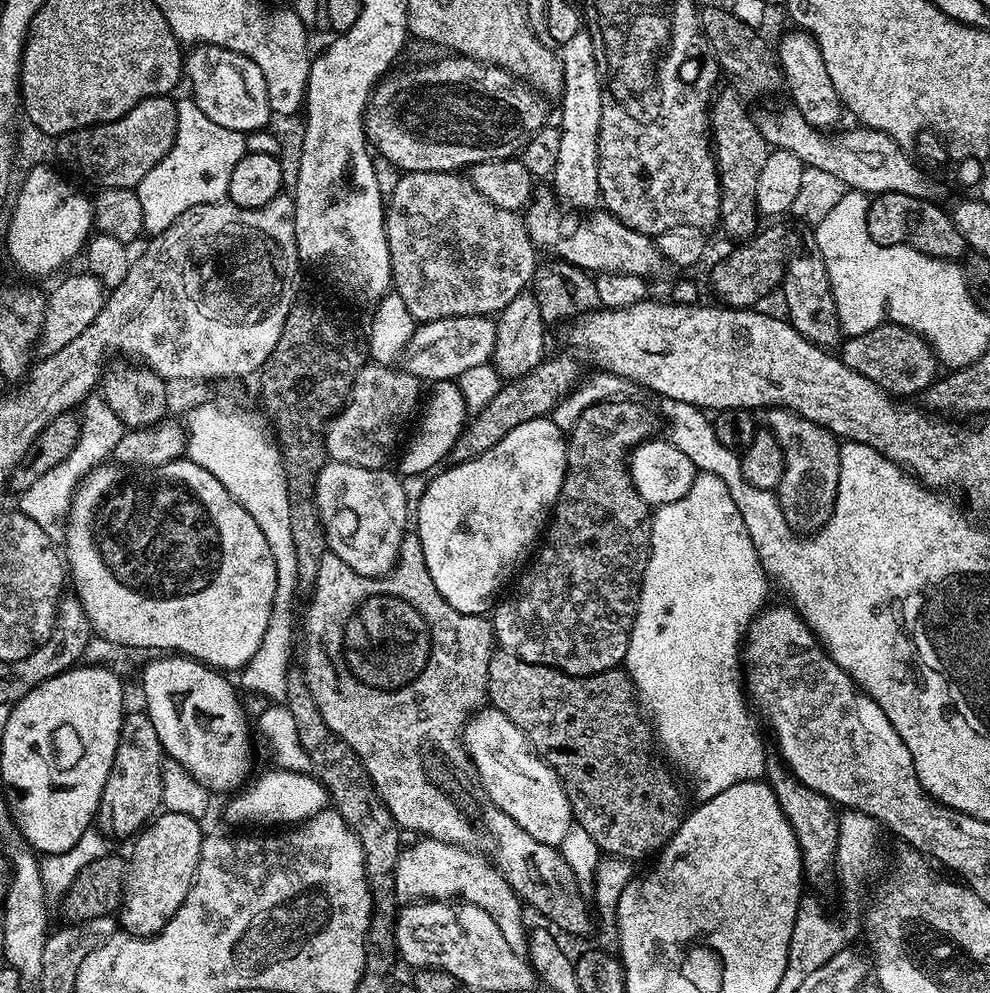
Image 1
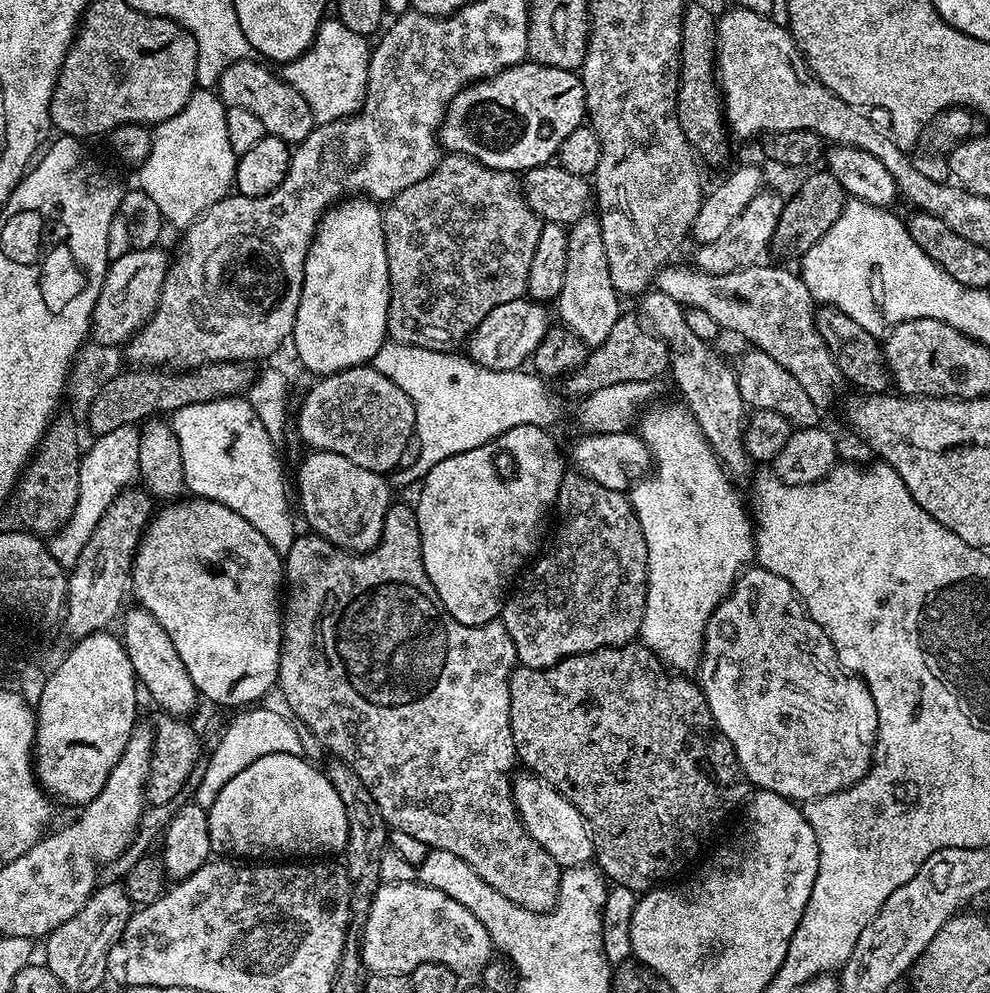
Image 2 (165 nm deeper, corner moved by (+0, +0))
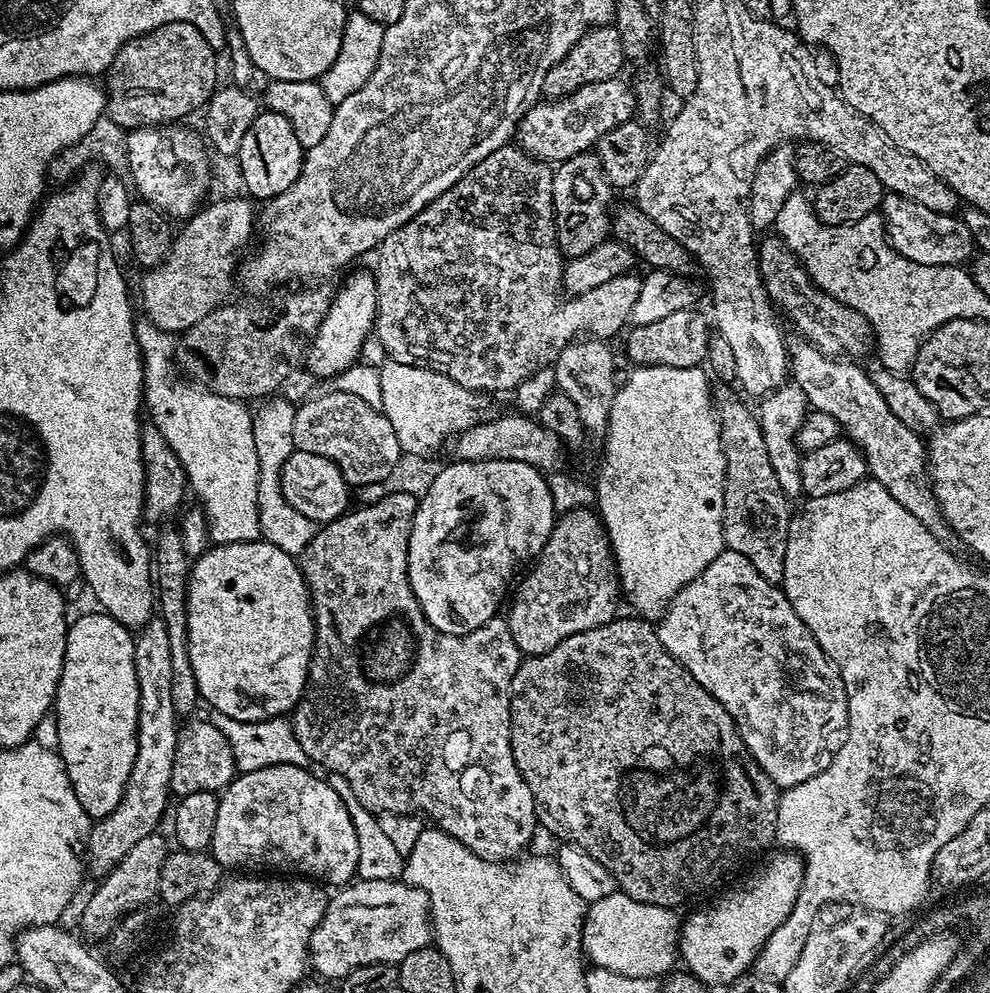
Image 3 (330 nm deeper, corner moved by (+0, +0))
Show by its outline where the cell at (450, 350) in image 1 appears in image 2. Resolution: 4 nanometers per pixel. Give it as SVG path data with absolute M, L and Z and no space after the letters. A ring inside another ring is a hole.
M531 298L502 302L482 318L482 322L466 341L467 359L495 372L514 372L523 369L538 350L542 338L548 333L550 321L543 303Z

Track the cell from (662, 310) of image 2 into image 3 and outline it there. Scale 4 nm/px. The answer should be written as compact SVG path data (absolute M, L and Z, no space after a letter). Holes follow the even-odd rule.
M716 388L714 400L718 405L720 437L726 458L724 475L724 543L727 551L737 552L771 584L779 585L784 579L786 546L790 535L788 504L790 498L778 486L778 474L766 454L766 438L762 438L757 413L736 400L728 388Z

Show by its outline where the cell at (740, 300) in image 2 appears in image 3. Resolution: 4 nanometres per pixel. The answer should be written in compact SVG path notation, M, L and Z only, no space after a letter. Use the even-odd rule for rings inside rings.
M793 343L790 348L790 374L804 391L809 405L822 414L834 414L834 419L840 423L841 433L863 454L868 464L868 476L886 486L890 495L900 505L906 506L906 510L919 518L941 542L947 541L950 529L940 513L932 479L928 477L926 444L921 433L898 422L882 394L878 394L878 386L874 386L871 375L856 365L859 363L836 359L822 354L810 343L799 343Z

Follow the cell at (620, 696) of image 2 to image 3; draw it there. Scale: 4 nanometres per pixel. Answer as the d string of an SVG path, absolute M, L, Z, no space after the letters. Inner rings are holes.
M617 618L594 630L570 634L570 638L558 642L554 650L521 659L510 686L512 753L526 786L530 786L532 797L536 799L536 819L543 831L545 828L557 836L557 841L571 842L586 850L586 854L598 858L598 862L602 862L602 866L606 866L606 870L610 870L616 877L617 889L634 898L634 902L676 910L679 904L686 903L691 896L714 887L735 864L759 852L767 853L773 847L771 844L776 840L781 789L760 769L750 750L746 750L746 742L742 742L742 734L736 729L736 723L722 702L711 696L664 649L659 631L653 625L651 628L647 619L632 619L636 620Z

